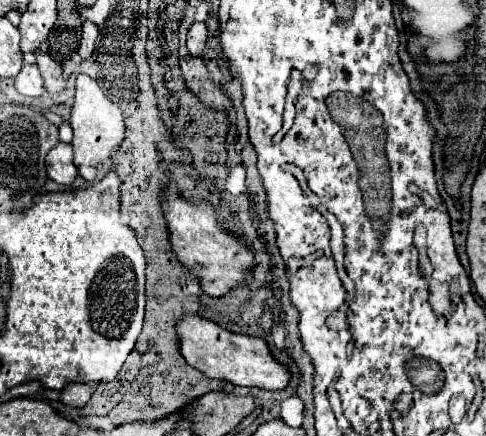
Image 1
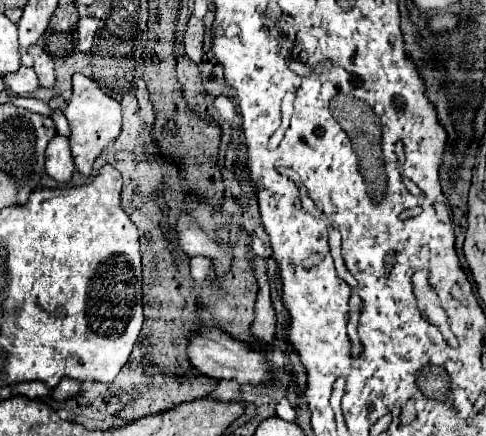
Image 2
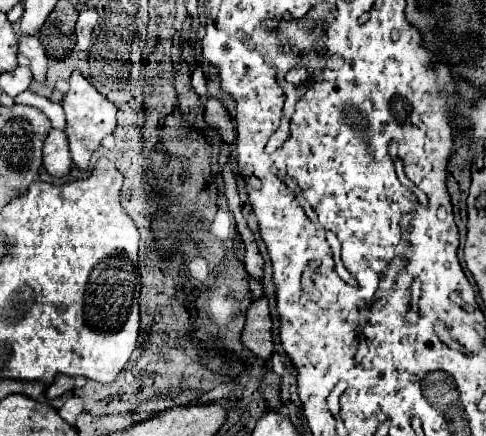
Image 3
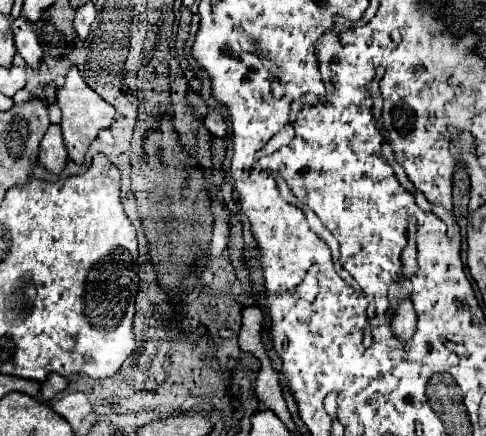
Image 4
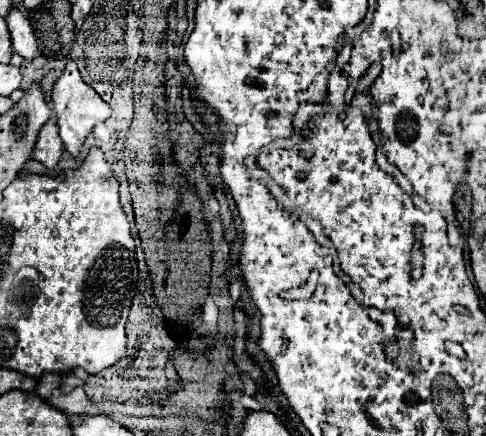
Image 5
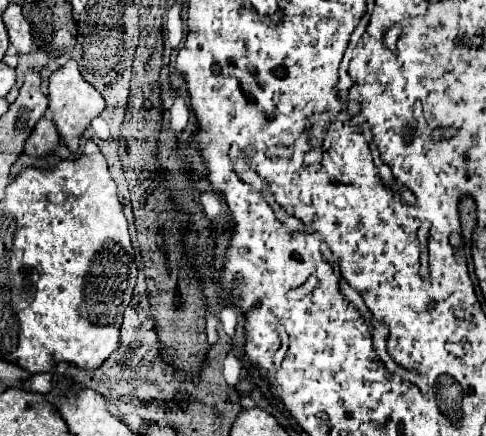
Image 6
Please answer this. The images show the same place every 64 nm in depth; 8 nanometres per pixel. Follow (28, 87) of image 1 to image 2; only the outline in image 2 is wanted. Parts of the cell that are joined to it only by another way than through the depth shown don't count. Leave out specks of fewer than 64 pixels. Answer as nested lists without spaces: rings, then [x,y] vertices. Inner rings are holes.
[[[22,66],[18,72],[8,74],[4,78],[4,84],[14,94],[30,94],[30,92],[34,92],[40,86],[34,68],[28,68],[28,66]]]

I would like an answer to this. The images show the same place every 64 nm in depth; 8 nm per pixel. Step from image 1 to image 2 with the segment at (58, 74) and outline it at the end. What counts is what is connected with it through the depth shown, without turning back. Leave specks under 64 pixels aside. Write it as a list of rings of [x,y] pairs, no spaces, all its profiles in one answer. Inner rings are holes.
[[[40,46],[28,48],[28,54],[34,58],[34,70],[40,78],[40,86],[54,88],[56,86],[56,68],[54,68],[52,58],[48,58],[48,54]]]

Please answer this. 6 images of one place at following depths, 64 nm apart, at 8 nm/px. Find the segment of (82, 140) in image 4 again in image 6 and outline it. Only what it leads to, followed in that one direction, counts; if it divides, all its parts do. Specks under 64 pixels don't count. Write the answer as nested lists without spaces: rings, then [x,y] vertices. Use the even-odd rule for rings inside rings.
[[[68,60],[60,70],[56,70],[50,78],[50,106],[48,106],[48,116],[52,122],[58,126],[62,142],[68,146],[70,152],[76,152],[80,146],[80,138],[84,130],[90,126],[90,122],[100,116],[106,108],[104,98],[100,92],[96,92],[78,72],[78,64],[74,60]]]

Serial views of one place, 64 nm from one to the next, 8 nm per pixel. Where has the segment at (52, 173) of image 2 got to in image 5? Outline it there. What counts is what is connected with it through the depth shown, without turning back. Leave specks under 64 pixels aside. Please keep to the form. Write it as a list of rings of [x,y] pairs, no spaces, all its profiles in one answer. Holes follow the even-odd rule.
[[[48,120],[38,136],[36,142],[36,150],[34,150],[34,160],[42,162],[46,168],[56,168],[56,164],[60,162],[64,144],[58,136],[58,128],[56,128],[56,120]]]

